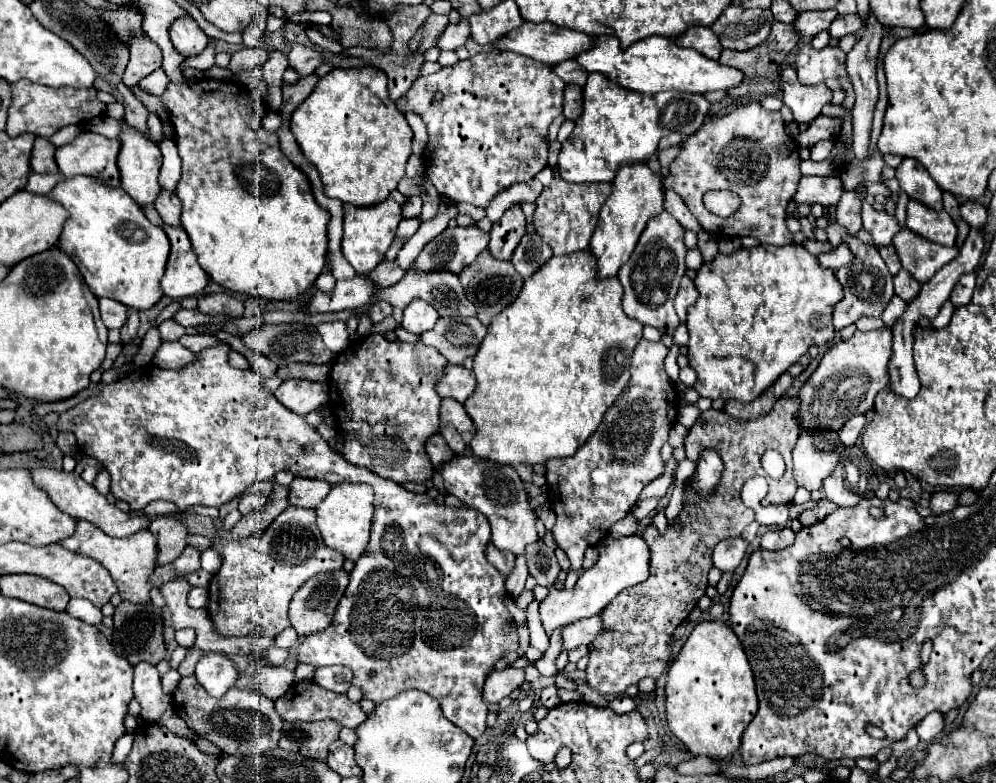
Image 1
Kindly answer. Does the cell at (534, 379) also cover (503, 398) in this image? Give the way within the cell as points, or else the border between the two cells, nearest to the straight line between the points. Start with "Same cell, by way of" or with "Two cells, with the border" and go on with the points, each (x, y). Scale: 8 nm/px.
Same cell, by way of (519, 391)

